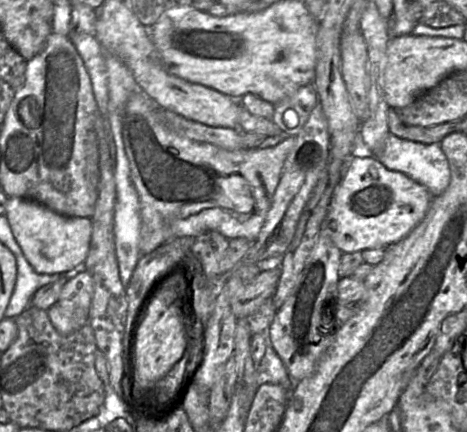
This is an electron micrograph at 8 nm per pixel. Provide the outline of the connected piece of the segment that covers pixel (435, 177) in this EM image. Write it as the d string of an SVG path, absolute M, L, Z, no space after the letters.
M389 133L381 151L353 150L353 156L374 156L384 166L393 171L406 174L416 182L425 186L433 196L444 192L451 180L448 159L439 143L424 144L399 138Z

